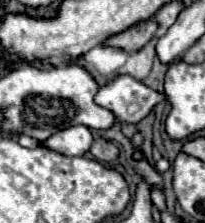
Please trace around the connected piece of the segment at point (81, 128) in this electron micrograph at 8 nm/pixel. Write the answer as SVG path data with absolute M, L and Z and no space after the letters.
M73 125L73 127L67 127L55 135L51 135L45 145L57 153L63 153L63 155L69 155L69 157L75 157L75 155L85 155L89 151L93 143L93 137L91 137L91 131L85 127L85 125Z

